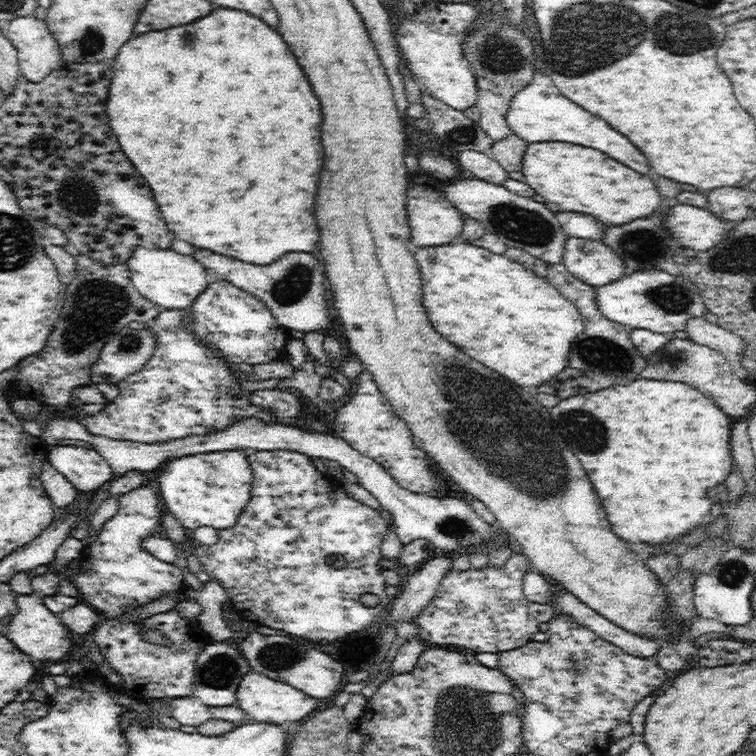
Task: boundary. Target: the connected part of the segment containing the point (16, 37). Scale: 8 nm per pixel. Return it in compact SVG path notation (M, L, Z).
M34 16L14 18L2 33L16 47L19 72L30 82L44 80L64 63L61 49L45 20Z

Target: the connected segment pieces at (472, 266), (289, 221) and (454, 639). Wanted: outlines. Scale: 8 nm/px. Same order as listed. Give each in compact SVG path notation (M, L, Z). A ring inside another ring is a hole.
M464 240L453 241L446 244L446 246L426 246L426 248L418 246L412 248L418 248L418 250L414 252L414 256L416 256L418 266L420 266L420 272L422 272L424 308L426 308L426 312L428 312L428 318L430 318L430 322L434 324L434 328L436 328L444 338L448 338L452 344L456 344L462 352L466 352L466 354L472 356L474 360L482 362L484 366L490 366L492 370L504 374L506 378L510 378L512 382L516 382L516 384L520 384L520 386L540 386L540 384L548 382L550 378L554 378L556 374L560 374L560 372L568 366L568 356L570 356L572 340L584 330L584 322L582 322L582 316L578 314L576 306L574 306L568 298L560 296L560 292L554 290L554 288L548 284L546 278L540 278L540 276L536 276L534 272L528 272L524 266L520 266L518 262L512 262L512 260L506 258L504 254L502 254L502 256L500 256L500 254L494 254L494 252L490 252L490 250L472 246L472 244L468 244L468 241Z
M216 8L206 18L200 18L192 24L174 26L168 30L152 30L148 34L136 36L128 40L120 54L115 56L112 70L112 82L108 90L106 111L110 127L118 137L118 142L124 154L134 162L138 172L150 184L154 198L168 229L180 238L197 246L198 250L210 250L215 254L224 254L244 262L266 266L276 262L286 252L312 252L320 240L318 224L314 220L314 200L318 190L318 178L324 164L324 148L322 148L322 106L312 92L308 78L304 76L296 56L286 46L282 36L270 28L260 18L244 10Z
M514 553L501 568L488 567L488 565L481 569L471 567L466 571L452 568L441 580L432 602L412 620L419 627L419 633L412 638L475 653L503 653L528 644L532 641L532 634L539 631L540 622L549 622L552 617L558 615L558 612L551 604L532 603L524 597L522 583L524 575L530 570L529 567L530 562L527 557Z

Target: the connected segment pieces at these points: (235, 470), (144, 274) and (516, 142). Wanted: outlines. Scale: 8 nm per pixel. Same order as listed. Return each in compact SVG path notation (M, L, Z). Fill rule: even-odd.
M223 450L198 453L166 464L160 474L163 506L170 510L186 528L208 526L220 530L236 524L240 512L251 500L253 473L247 450Z
M138 246L136 249L126 261L131 283L142 296L159 305L161 309L188 309L211 281L206 268L192 255L178 254L172 248L163 250Z
M511 132L506 138L496 141L492 146L493 158L509 175L520 176L523 156L528 143Z

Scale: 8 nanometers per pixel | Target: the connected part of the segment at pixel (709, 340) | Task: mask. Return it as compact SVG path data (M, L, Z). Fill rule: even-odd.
M690 317L685 331L688 332L688 339L709 346L723 354L727 360L732 360L732 370L744 381L746 369L740 364L740 360L745 344L737 334L710 323L703 317Z

